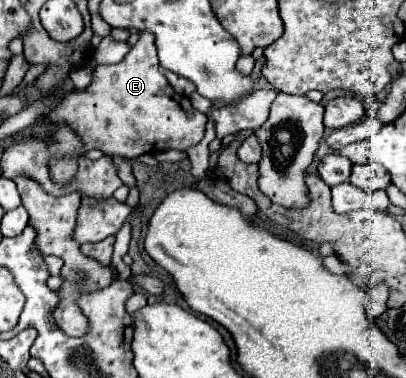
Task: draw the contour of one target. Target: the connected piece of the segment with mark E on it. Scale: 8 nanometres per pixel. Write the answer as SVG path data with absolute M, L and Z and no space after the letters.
M140 32L138 42L132 46L132 50L124 56L122 62L112 66L96 66L92 84L86 90L74 90L68 96L64 96L58 108L48 114L48 120L50 124L62 124L62 122L68 124L84 140L86 150L98 148L104 154L126 156L126 158L136 158L148 152L160 152L170 148L186 152L188 148L196 146L204 138L204 130L208 122L208 118L192 106L190 98L178 96L172 90L172 86L160 72L154 34L150 32Z

